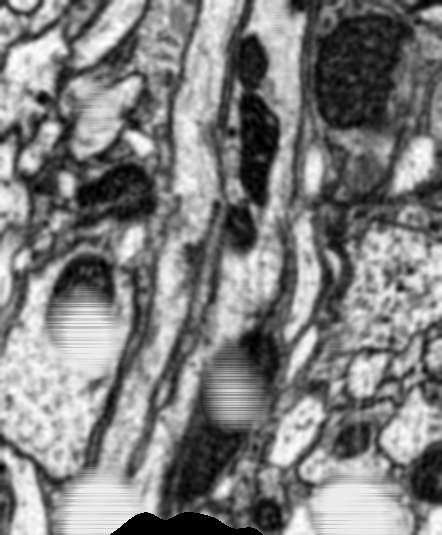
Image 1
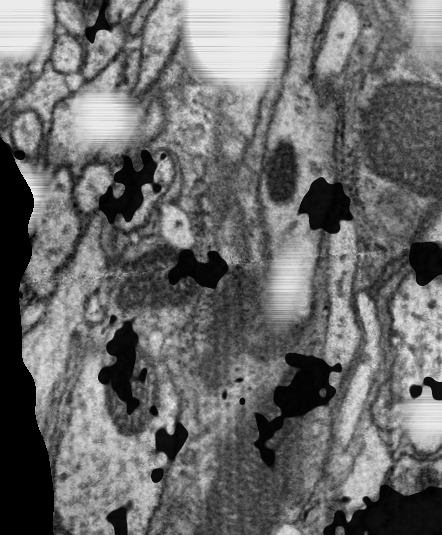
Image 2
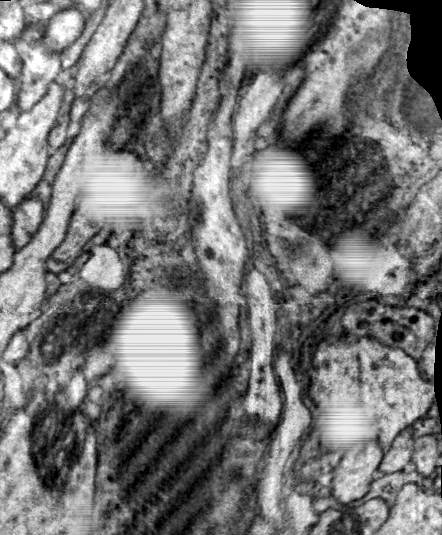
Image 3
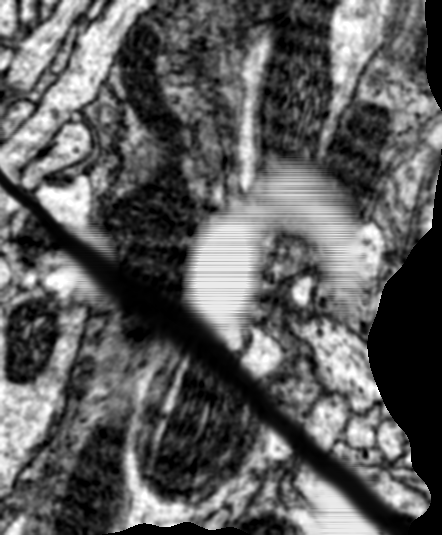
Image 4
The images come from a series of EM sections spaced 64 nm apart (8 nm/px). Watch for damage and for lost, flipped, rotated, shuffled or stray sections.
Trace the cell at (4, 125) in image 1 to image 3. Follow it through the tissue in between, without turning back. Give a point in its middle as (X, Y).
(14, 168)

